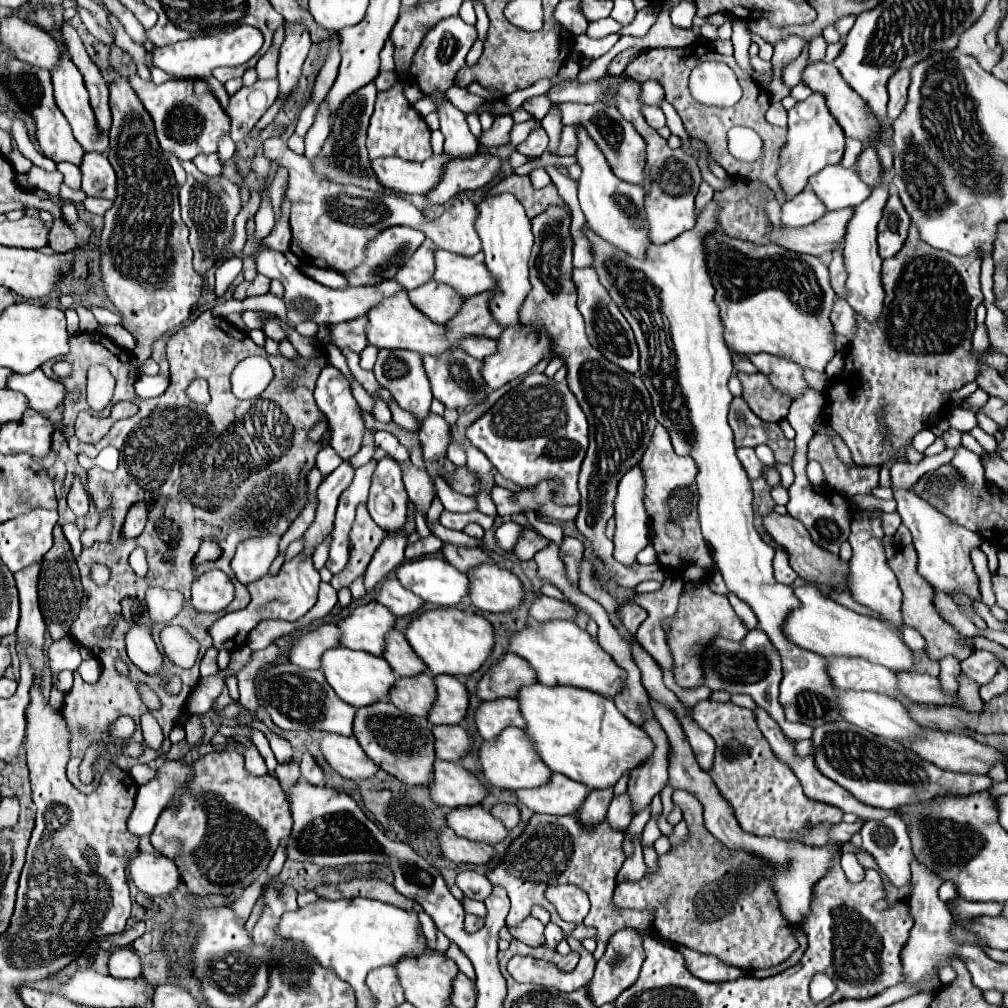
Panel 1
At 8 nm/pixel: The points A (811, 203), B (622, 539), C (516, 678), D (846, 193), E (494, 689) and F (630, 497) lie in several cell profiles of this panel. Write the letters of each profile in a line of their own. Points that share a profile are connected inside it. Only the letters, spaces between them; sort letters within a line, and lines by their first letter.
A
B F
C E
D

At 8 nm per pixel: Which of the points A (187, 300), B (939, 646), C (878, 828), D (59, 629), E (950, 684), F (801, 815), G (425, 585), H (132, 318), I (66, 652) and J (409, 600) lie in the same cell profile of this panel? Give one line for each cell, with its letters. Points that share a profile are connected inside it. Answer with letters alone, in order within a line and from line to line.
A H
B
C
D
E
F
G
I
J

